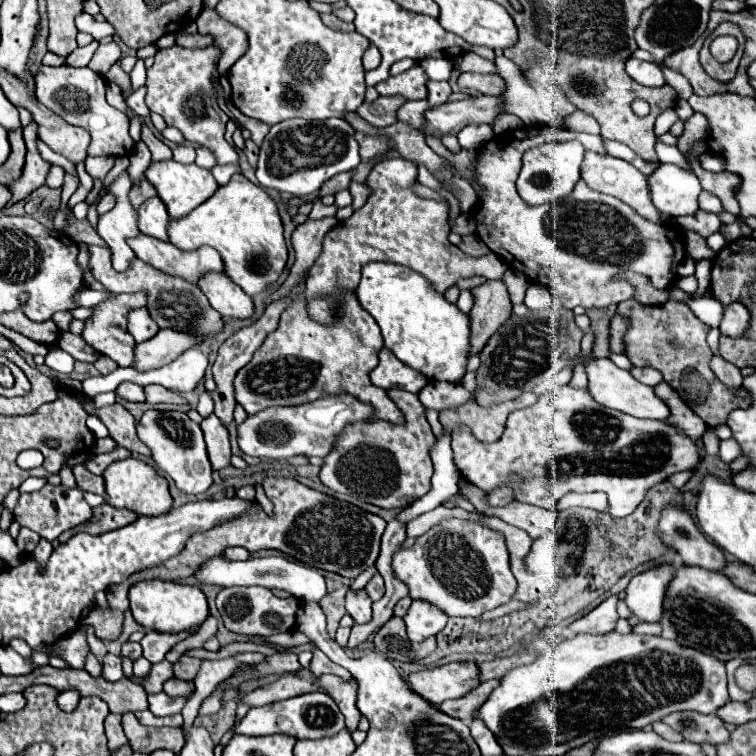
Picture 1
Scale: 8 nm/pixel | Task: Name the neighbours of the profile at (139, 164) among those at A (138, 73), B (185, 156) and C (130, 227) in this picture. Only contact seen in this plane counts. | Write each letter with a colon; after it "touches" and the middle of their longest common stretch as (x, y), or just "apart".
A: apart
B: apart
C: touches (129, 176)

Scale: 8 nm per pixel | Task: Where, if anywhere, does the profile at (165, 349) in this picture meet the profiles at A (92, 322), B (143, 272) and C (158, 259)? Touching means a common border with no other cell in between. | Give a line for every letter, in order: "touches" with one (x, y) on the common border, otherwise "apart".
A: touches (133, 354)
B: touches (182, 331)
C: apart

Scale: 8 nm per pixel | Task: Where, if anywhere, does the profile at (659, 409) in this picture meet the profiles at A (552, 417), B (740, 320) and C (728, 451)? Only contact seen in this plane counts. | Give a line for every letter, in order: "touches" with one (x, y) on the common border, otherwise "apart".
A: touches (621, 411)
B: apart
C: apart

